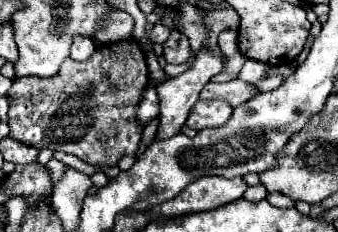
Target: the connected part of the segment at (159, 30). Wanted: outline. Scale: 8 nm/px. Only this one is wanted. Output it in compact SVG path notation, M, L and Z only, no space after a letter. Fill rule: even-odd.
M155 24L151 30L151 40L153 40L153 44L163 44L169 38L169 34L171 34L171 28L167 28L163 24Z

